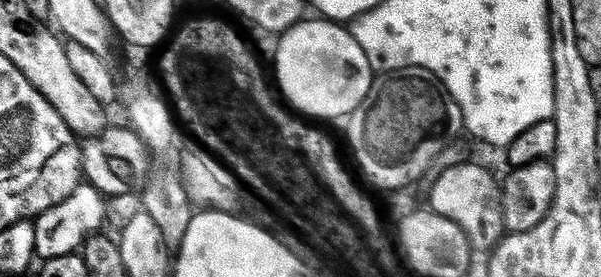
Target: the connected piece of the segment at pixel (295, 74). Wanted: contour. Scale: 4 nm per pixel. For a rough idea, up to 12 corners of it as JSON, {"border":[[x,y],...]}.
{"border":[[323,17],[279,36],[276,79],[301,116],[343,120],[374,69]]}

